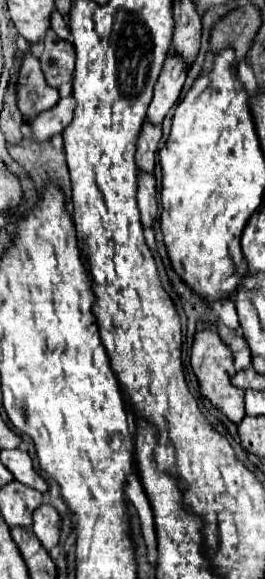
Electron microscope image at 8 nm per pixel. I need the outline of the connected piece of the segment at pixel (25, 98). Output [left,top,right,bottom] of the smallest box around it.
[17,52,59,120]

